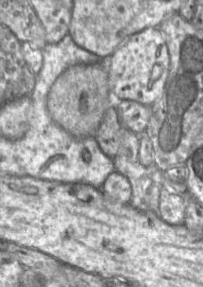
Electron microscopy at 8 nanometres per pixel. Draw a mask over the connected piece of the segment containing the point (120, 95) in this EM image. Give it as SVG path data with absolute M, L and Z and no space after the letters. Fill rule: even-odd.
M149 27L131 35L107 59L111 104L114 101L132 100L150 107L163 93L169 73L169 64L168 47L158 27ZM155 64L162 67L159 78L151 78Z

